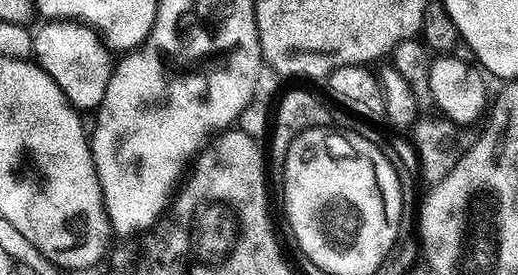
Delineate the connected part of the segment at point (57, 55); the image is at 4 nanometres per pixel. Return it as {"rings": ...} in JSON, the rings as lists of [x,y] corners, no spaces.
{"rings":[[[44,21],[40,28],[35,28],[32,41],[32,55],[35,62],[40,64],[42,70],[62,89],[73,107],[84,113],[95,112],[99,107],[102,97],[106,97],[106,85],[112,76],[114,66],[113,52],[104,46],[103,39],[93,31],[87,23],[79,21]]]}

